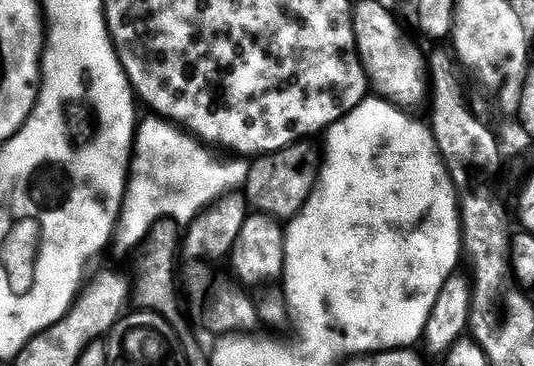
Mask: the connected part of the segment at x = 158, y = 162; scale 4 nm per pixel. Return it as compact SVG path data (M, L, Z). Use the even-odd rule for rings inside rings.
M147 115L138 122L135 131L135 147L131 158L131 172L127 178L127 193L123 197L123 209L119 213L119 221L127 221L127 213L131 213L131 233L123 233L120 225L115 227L113 249L119 253L134 254L142 246L149 231L159 221L178 221L190 223L207 208L215 204L226 193L246 186L247 176L251 170L250 164L243 159L231 159L226 165L223 161L211 157L212 150L204 142L196 139L190 132L180 126L158 116Z

